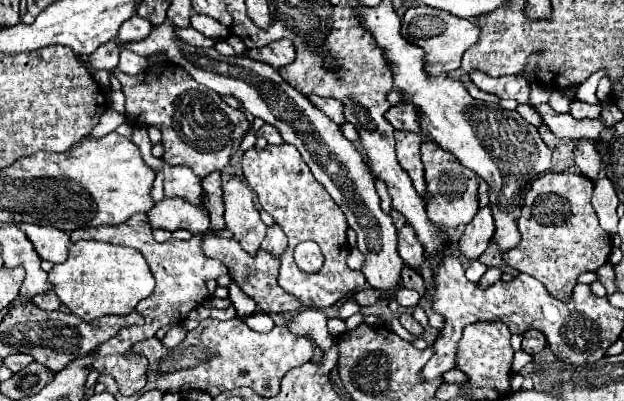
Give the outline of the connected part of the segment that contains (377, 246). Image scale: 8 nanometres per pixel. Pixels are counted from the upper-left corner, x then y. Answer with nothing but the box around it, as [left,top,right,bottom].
[120,22,404,294]

